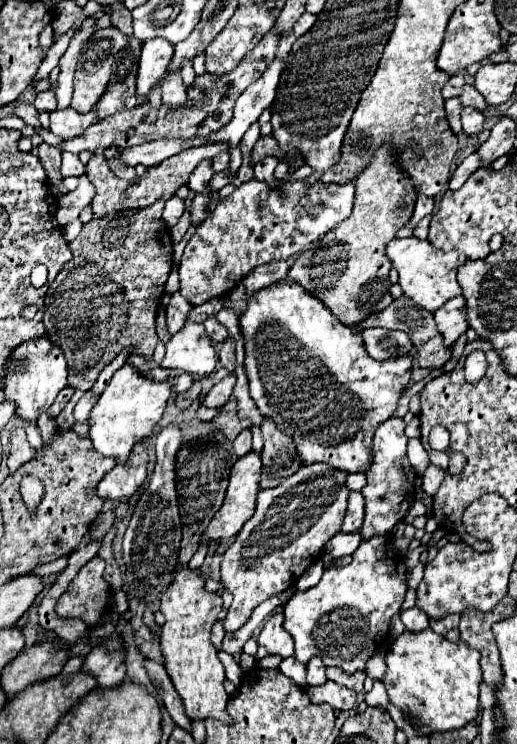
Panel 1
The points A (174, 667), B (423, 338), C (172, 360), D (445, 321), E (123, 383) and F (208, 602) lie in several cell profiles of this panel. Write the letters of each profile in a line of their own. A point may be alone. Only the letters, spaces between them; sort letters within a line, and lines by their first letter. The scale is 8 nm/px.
A F
B
C
D
E

